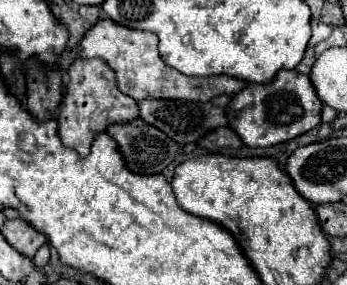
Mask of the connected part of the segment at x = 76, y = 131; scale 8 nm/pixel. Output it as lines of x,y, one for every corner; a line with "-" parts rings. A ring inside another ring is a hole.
76,60
68,70
70,82
66,84
62,110
58,110
58,136
64,146
76,150
82,158
88,156
94,138
106,132
110,124
126,124
140,118
138,102
118,90
114,72
100,60

